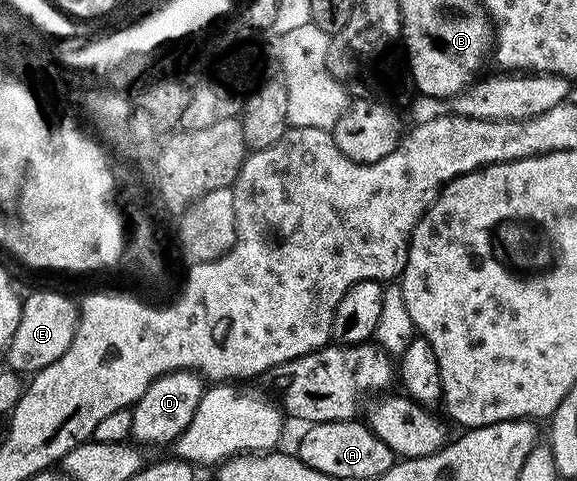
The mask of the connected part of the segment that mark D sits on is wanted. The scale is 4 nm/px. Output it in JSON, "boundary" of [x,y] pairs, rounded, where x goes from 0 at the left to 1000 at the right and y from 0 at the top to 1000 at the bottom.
{"boundary":[[[312,769],[276,782],[227,848],[225,913],[241,927],[250,927],[248,923],[302,925],[305,909],[328,886],[354,813],[355,794],[343,771]]]}

